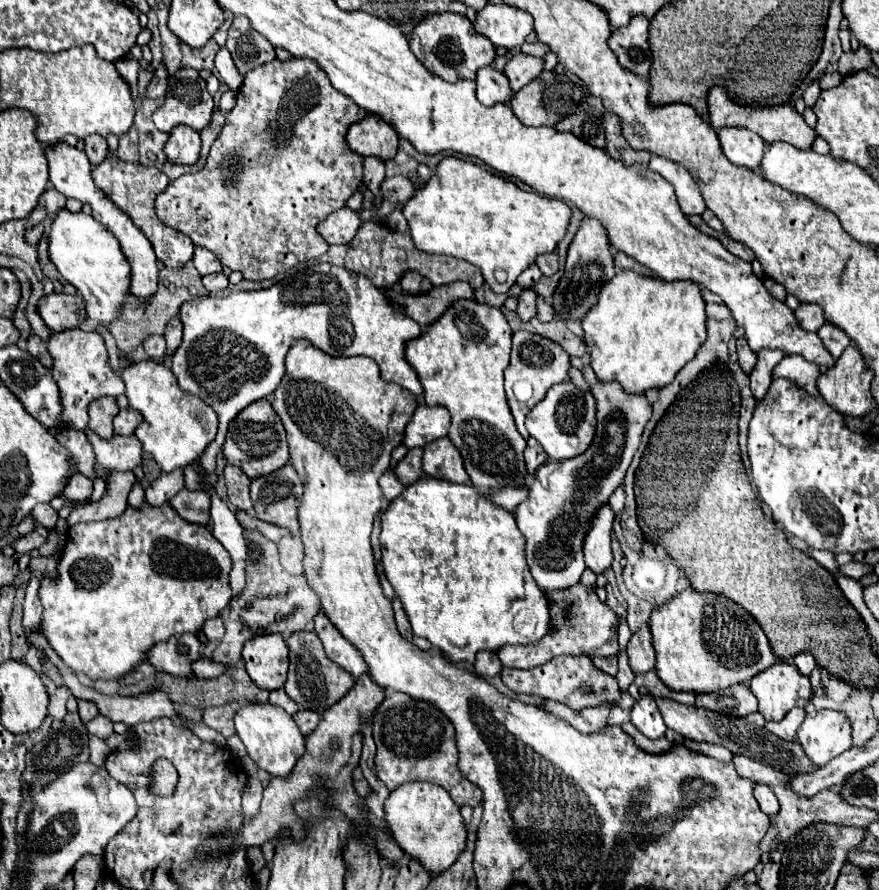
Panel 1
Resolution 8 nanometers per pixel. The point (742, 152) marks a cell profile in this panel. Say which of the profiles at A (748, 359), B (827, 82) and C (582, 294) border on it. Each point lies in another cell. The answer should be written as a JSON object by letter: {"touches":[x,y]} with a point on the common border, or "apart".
{"A":"apart","B":"apart","C":"apart"}

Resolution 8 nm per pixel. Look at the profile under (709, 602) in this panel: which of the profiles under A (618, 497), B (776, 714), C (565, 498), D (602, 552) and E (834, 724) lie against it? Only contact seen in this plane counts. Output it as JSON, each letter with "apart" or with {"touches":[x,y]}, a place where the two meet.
{"A":"apart","B":{"touches":[761,671]},"C":"apart","D":"apart","E":"apart"}

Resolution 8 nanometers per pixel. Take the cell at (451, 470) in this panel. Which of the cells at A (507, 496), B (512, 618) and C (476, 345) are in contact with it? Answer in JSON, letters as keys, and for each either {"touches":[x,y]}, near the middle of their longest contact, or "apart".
{"A":"apart","B":{"touches":[447,481]},"C":{"touches":[461,456]}}

